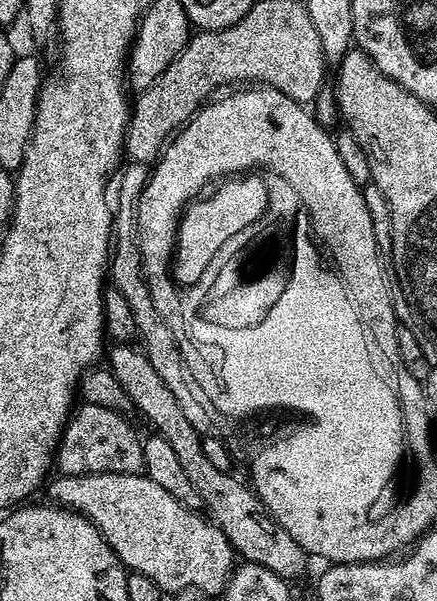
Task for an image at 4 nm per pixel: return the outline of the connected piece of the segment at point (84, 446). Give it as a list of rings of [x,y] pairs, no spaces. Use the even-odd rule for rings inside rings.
[[[91,402],[79,405],[70,415],[62,438],[58,442],[56,466],[63,475],[68,474],[141,474],[144,464],[144,452],[142,451],[143,439],[138,438],[134,431],[131,419],[125,414],[117,414],[112,408],[97,406]]]

